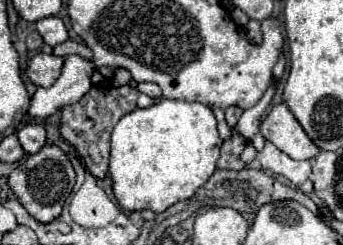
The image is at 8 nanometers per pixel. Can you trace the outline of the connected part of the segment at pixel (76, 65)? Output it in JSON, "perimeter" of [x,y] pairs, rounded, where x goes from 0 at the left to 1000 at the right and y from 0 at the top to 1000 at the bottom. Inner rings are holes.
{"perimeter":[[[195,224],[178,314],[137,363],[108,355],[79,461],[96,486],[137,486],[178,437],[224,420],[265,363],[265,298],[265,249],[236,241],[230,224]]]}

